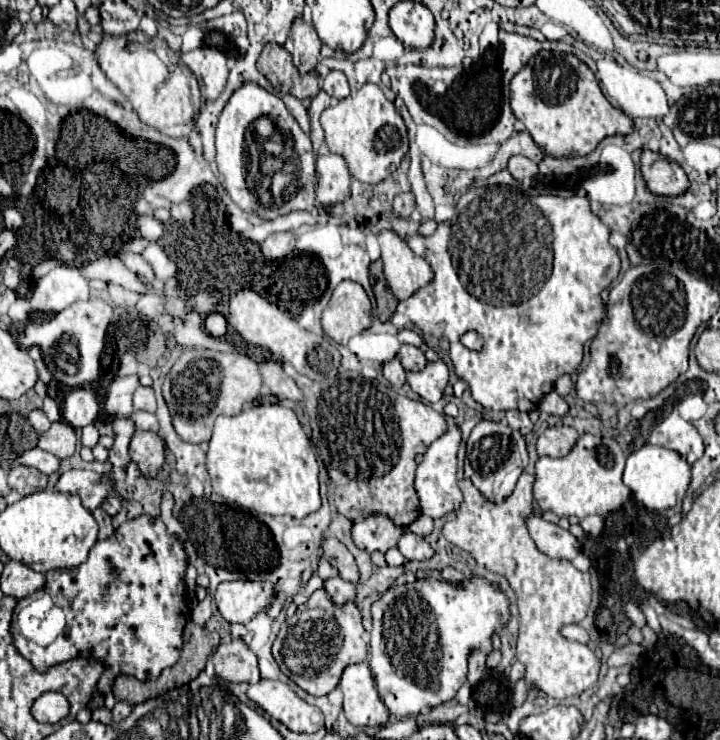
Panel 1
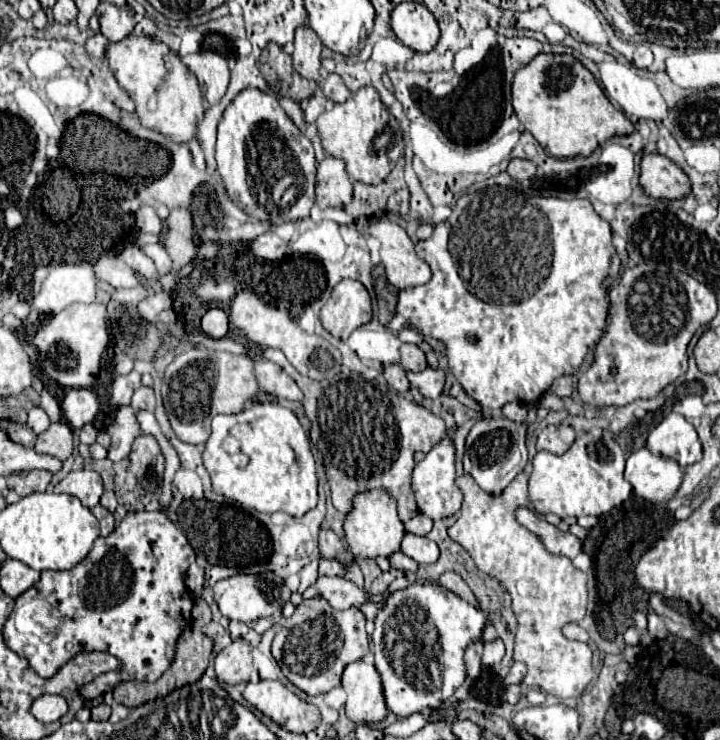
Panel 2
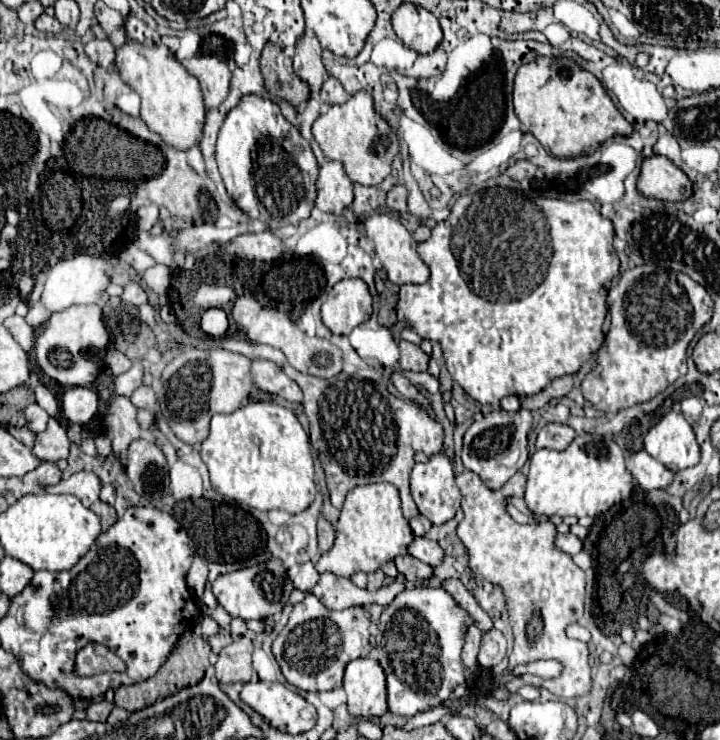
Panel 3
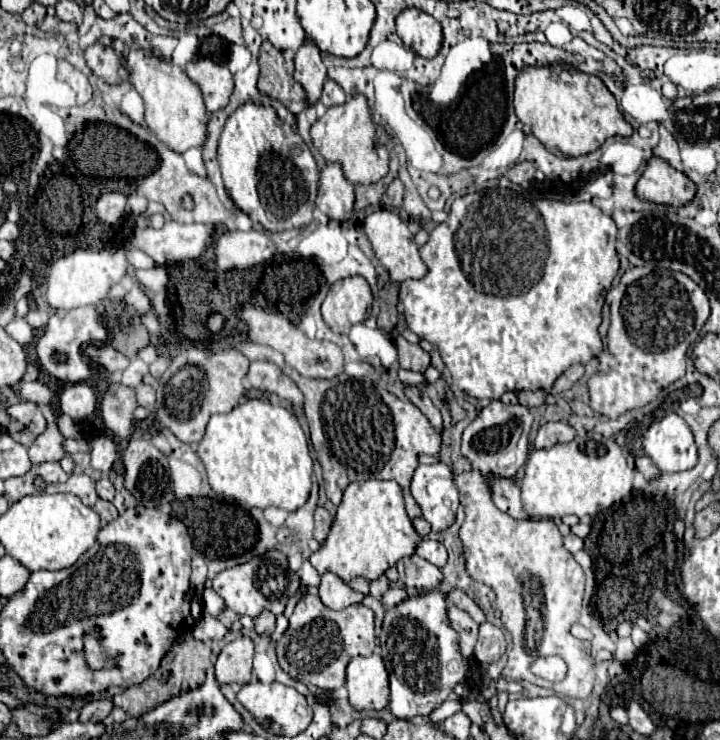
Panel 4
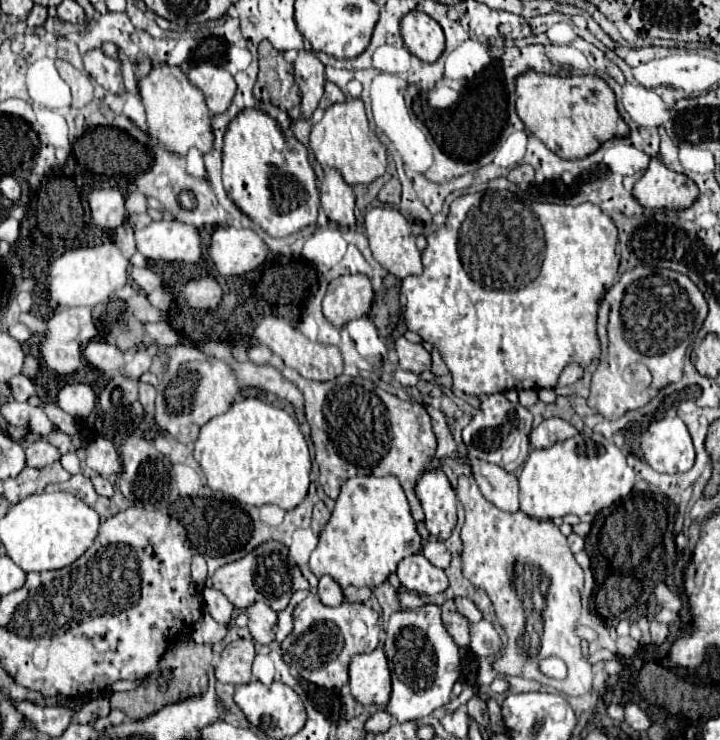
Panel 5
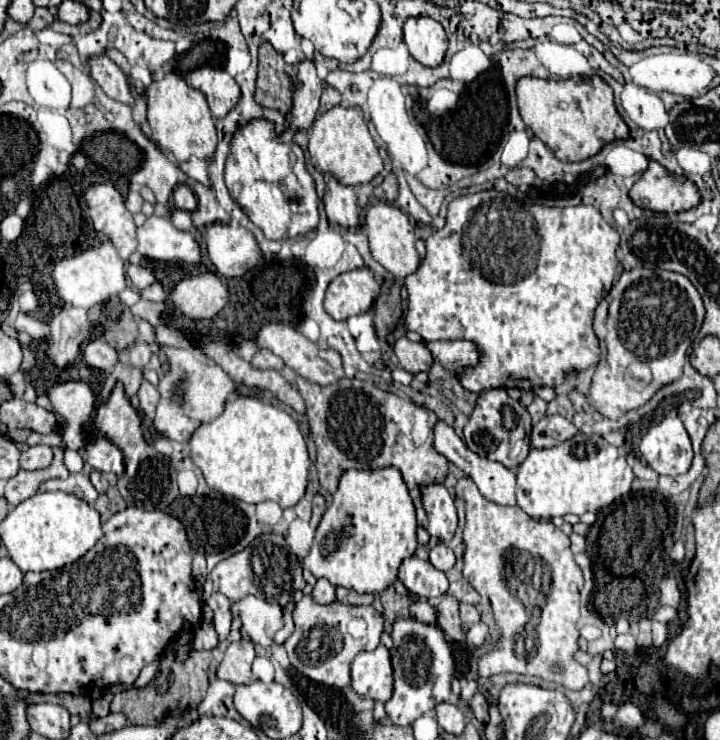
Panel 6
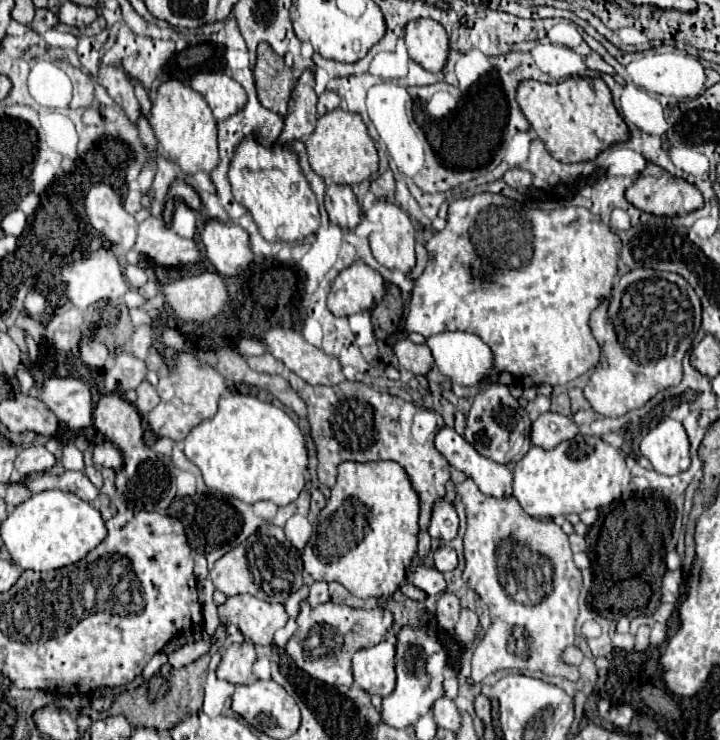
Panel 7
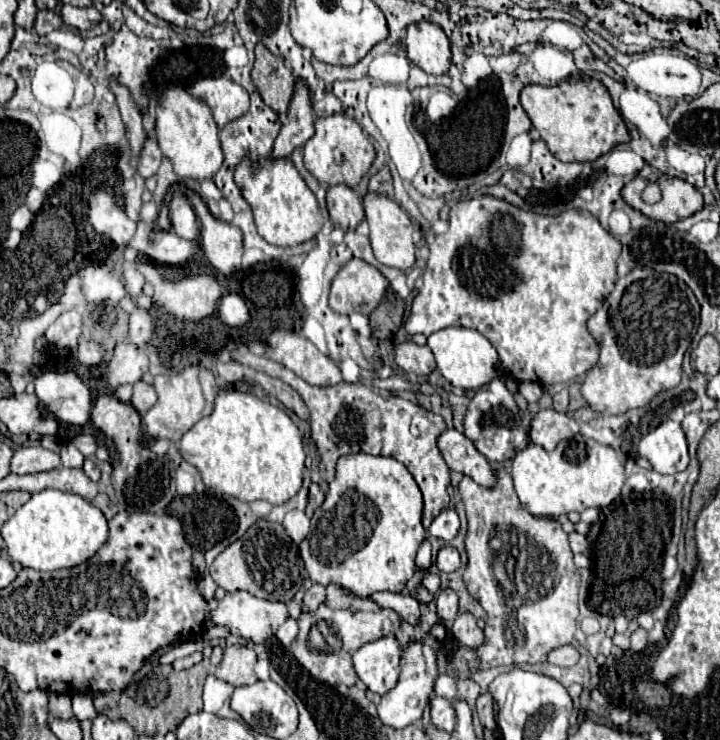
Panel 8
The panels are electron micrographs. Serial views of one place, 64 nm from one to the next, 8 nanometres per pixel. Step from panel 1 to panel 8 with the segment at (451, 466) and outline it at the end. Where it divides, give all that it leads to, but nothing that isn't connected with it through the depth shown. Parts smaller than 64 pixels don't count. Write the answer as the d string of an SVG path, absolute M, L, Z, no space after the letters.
M444 510L434 518L428 532L430 532L430 536L436 536L436 538L442 538L444 542L450 542L458 534L458 528L460 528L458 514L452 510Z

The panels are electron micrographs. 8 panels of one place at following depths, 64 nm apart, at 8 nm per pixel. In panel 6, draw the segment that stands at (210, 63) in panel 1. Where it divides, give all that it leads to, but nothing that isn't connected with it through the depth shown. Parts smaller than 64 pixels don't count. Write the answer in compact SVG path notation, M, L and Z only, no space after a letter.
M208 66L190 72L190 86L206 96L214 118L224 118L242 94L240 86L226 70L214 70Z

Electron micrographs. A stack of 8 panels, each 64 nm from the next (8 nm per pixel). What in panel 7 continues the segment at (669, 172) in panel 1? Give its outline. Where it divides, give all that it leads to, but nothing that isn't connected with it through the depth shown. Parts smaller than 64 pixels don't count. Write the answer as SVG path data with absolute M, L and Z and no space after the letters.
M648 164L644 168L644 172L638 176L638 180L626 190L626 200L632 206L636 206L636 208L640 208L640 210L644 210L648 214L668 218L686 216L686 214L690 214L694 210L700 210L704 206L702 194L700 194L700 190L696 186L692 186L684 178L674 178L672 174L668 174L666 170L662 170L662 168L654 166L654 164Z

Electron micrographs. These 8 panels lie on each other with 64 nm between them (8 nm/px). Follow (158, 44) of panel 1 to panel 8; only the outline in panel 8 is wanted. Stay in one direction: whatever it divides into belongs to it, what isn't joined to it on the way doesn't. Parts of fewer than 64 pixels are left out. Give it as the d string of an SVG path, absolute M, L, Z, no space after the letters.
M180 86L168 88L160 96L160 102L156 106L156 136L164 156L168 156L174 172L182 178L192 178L198 182L212 180L224 162L218 126L212 118L210 108L204 102L192 98Z

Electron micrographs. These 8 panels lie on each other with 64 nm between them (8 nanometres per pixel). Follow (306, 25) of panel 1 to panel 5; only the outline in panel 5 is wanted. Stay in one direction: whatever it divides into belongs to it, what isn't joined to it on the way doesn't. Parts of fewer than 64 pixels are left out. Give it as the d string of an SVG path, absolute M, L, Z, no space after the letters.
M298 52L298 60L294 62L294 78L296 78L296 84L300 88L300 118L310 118L312 112L318 108L318 102L324 94L324 84L326 84L326 78L324 78L324 64L316 58L314 52Z

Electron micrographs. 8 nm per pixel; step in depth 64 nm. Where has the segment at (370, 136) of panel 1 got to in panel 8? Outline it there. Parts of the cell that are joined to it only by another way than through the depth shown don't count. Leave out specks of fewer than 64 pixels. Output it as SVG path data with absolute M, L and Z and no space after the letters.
M334 114L328 118L318 118L314 128L314 136L304 144L306 170L310 170L310 174L324 188L332 188L336 184L346 184L354 188L374 162L374 148L364 136L360 124L354 118L348 118L346 114Z

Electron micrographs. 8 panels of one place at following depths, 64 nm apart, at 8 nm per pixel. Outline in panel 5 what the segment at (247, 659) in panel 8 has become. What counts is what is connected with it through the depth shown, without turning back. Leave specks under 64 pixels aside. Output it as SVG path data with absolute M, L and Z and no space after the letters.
M234 640L230 642L224 652L222 652L222 660L216 666L216 678L218 682L230 682L234 686L240 684L248 684L252 678L252 660L254 660L254 648L252 648L252 640Z

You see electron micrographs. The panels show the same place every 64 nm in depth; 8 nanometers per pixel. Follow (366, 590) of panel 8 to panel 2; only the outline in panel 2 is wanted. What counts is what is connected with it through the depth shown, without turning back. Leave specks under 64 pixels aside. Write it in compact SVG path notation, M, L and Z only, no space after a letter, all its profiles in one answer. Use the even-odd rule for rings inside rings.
M384 488L358 492L352 498L352 508L344 518L344 534L346 534L348 552L354 558L362 558L362 560L372 558L372 560L376 560L378 556L386 556L388 558L394 552L398 552L406 530L404 530L402 520L398 518L396 500L392 498L392 494L386 492ZM324 558L320 560L320 566L318 566L318 574L320 576L344 576L348 572L348 566L334 560L334 558Z

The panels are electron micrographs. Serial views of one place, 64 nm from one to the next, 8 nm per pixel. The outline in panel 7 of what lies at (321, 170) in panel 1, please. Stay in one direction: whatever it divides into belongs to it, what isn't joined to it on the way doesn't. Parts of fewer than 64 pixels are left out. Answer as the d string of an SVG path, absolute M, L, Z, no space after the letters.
M330 184L326 188L324 206L326 206L326 212L330 216L330 222L340 226L342 230L354 230L358 226L360 204L358 204L350 186Z

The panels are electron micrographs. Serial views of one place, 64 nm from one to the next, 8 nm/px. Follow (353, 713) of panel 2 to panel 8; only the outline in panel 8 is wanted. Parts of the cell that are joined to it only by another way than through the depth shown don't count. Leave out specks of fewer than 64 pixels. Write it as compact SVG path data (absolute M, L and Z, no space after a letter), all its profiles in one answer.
M384 636L364 644L354 654L354 668L368 690L386 694L400 674L402 646L396 636Z

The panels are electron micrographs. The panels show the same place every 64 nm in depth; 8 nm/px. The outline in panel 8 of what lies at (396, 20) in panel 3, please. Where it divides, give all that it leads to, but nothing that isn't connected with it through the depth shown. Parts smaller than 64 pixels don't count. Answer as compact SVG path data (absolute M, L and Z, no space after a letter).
M418 22L408 28L406 54L410 62L432 76L440 76L450 68L450 40L432 22Z

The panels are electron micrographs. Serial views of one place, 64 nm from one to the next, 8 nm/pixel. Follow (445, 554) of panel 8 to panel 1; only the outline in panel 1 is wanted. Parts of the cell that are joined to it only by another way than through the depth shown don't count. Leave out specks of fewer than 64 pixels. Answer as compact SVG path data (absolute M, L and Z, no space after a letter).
M412 532L402 534L398 542L398 550L408 558L408 560L430 560L434 556L432 546L422 538Z

